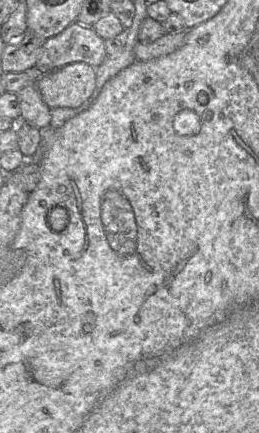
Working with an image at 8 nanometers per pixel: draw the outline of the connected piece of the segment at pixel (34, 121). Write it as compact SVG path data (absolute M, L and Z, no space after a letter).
M36 84L17 92L20 105L20 122L42 129L50 126L51 109L43 101Z

